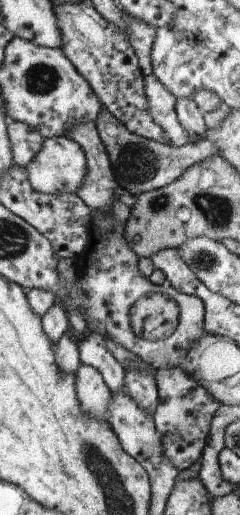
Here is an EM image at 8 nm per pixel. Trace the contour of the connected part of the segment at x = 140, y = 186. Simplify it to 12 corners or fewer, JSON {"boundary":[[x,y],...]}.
{"boundary":[[97,116],[117,184],[134,197],[220,155],[208,139],[177,147]]}

